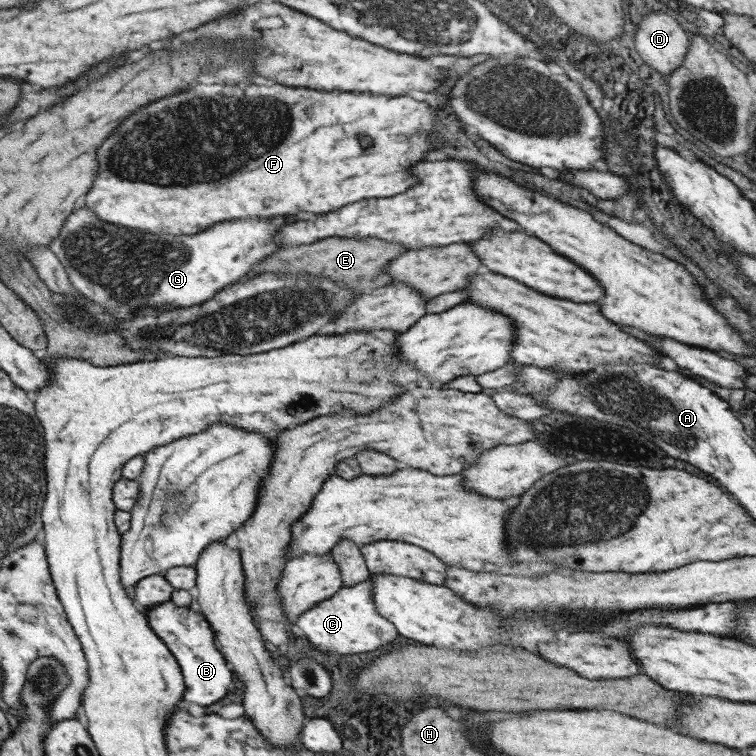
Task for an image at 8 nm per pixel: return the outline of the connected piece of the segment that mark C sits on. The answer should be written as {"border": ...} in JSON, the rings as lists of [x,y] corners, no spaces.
{"border":[[[364,578],[356,586],[342,587],[328,600],[318,602],[310,610],[304,610],[296,622],[296,629],[320,652],[330,656],[344,656],[372,652],[383,644],[388,644],[400,635],[396,626],[378,614],[372,600],[372,578]]]}

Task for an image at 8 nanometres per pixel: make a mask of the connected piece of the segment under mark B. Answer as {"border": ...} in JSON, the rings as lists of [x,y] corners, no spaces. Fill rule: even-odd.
{"border":[[[173,600],[146,609],[145,614],[152,631],[164,641],[180,665],[184,678],[183,702],[208,707],[225,698],[234,672],[223,658],[215,631],[205,620],[204,614],[193,611],[190,606],[179,607]]]}

